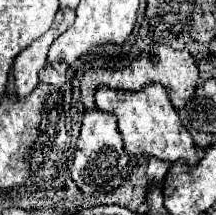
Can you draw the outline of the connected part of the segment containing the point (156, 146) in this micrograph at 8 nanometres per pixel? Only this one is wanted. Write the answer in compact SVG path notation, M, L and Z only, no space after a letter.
M149 84L141 92L125 92L125 90L113 90L101 86L95 92L95 102L99 110L117 116L119 132L123 134L125 152L129 156L155 156L167 162L183 160L189 168L193 168L199 162L195 142L187 132L187 128L183 126L179 114L175 112L167 96L167 90L161 84Z

